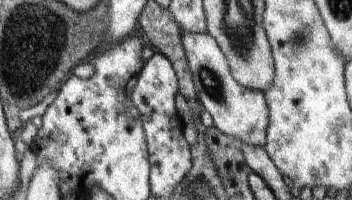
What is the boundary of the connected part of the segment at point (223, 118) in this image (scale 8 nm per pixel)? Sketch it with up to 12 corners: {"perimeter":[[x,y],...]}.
{"perimeter":[[179,34],[197,98],[214,127],[264,147],[263,94],[234,81],[210,34]]}

